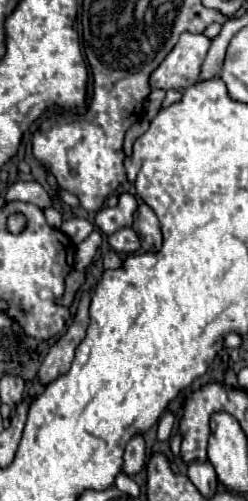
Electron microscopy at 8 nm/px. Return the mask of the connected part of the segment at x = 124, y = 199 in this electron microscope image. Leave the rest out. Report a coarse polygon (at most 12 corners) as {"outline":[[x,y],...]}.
{"outline":[[129,193],[117,207],[97,211],[95,225],[105,235],[131,227],[137,199]]}

